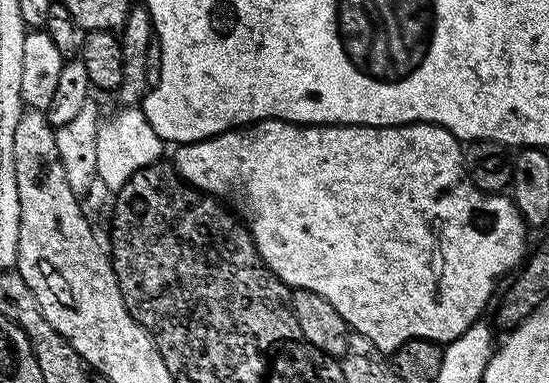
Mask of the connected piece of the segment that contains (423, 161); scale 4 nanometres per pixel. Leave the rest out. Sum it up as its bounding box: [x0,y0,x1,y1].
[173,120,529,354]

